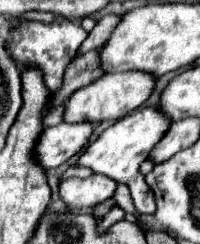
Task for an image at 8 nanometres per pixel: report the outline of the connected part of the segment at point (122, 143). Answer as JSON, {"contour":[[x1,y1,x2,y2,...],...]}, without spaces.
{"contour":[[144,108,144,110,134,110,132,114,124,116,110,128,106,128,98,140,88,144,88,148,82,152,82,156,76,160,74,166,84,166,90,168,94,174,104,174,116,182,124,182,130,186,134,192,134,206,140,214,152,214,156,210,152,190,144,182,144,176,138,172,140,164,148,158,148,152,154,148,154,144,164,136,168,130,170,120,160,114,156,108]]}

